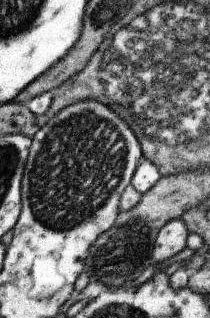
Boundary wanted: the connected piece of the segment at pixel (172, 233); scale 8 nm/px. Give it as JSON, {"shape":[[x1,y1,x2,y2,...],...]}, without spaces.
{"shape":[[182,218,166,222,154,242,153,261,164,262,180,253,186,247,186,239,189,235,186,224]]}

